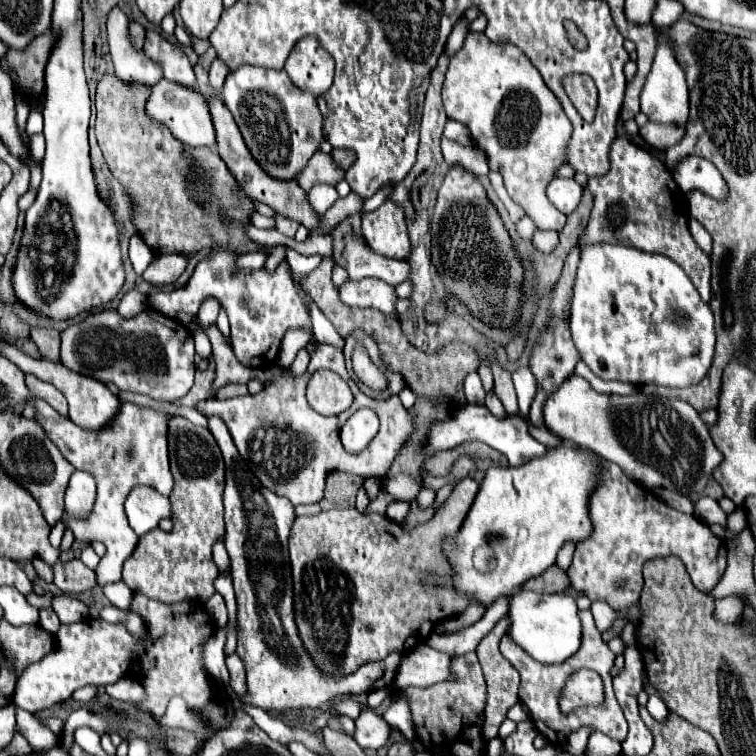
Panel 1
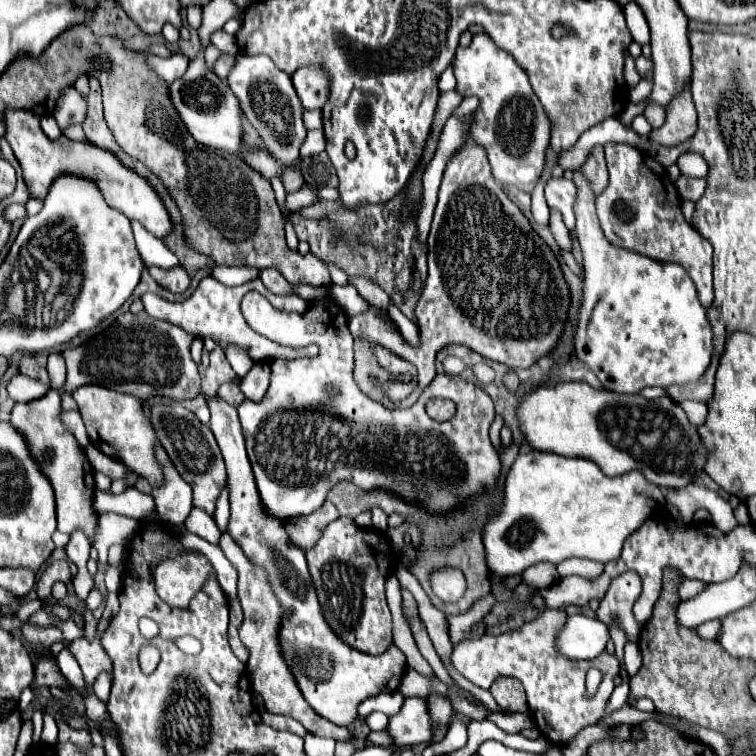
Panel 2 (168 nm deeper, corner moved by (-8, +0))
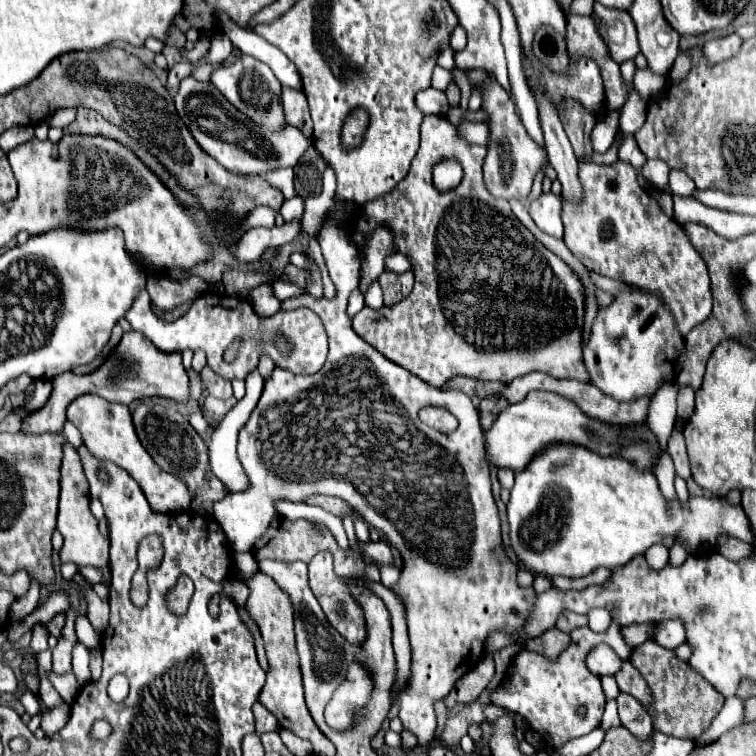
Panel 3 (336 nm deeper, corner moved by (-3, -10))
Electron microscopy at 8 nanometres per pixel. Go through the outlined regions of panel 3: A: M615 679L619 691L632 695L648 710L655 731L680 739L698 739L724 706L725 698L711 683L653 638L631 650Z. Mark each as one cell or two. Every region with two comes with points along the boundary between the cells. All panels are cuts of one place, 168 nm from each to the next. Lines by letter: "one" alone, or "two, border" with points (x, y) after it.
A: two, border (625, 659), (641, 675), (652, 693), (652, 704), (648, 710)

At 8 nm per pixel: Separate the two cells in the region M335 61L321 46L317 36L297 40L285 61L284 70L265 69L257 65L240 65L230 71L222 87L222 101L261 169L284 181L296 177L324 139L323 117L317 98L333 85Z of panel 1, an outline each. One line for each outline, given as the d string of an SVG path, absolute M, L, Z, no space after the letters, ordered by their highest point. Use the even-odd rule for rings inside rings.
M317 36L297 40L285 61L284 70L295 87L321 97L333 85L335 61Z
M240 65L230 71L222 87L222 101L226 105L233 120L239 126L239 132L251 152L251 156L261 169L271 177L284 181L296 180L296 177L313 153L318 152L319 144L324 139L322 133L323 117L317 106L317 98L307 91L295 87L285 70L265 69L257 65Z

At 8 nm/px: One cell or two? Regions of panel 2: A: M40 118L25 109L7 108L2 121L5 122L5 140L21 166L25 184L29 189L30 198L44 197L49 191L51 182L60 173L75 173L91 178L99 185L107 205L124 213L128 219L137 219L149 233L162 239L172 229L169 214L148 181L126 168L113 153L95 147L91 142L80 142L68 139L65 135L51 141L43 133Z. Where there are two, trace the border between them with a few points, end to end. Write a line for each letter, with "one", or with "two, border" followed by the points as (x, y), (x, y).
A: one

